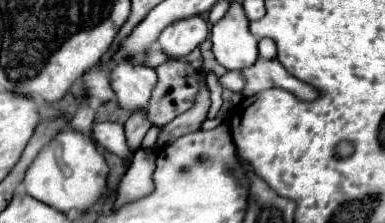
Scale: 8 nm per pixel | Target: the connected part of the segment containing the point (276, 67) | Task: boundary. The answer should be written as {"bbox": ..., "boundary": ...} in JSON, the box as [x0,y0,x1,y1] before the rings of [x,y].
{"bbox":[240,58,320,102],"boundary":[[[258,58],[250,68],[240,70],[240,74],[246,80],[244,96],[254,96],[256,92],[266,90],[266,88],[284,88],[284,90],[292,92],[296,98],[306,100],[306,102],[312,102],[320,96],[314,86],[310,86],[310,84],[294,78],[286,70],[282,70],[282,64],[276,58],[272,58],[272,60]]]}

